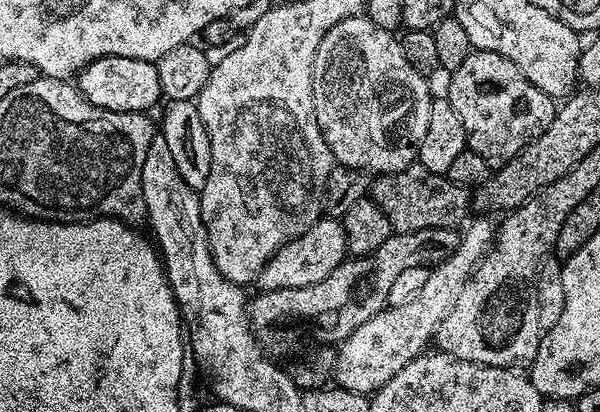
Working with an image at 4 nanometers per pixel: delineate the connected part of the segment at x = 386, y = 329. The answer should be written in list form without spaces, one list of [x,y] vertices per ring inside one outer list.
[[[478,216],[478,219],[471,224],[465,231],[461,231],[458,247],[452,256],[448,256],[448,260],[444,260],[438,266],[430,270],[428,280],[424,283],[424,288],[420,288],[420,292],[416,292],[416,296],[412,296],[410,302],[405,302],[399,306],[391,306],[380,311],[376,316],[372,316],[372,320],[368,320],[368,324],[360,324],[360,328],[356,328],[356,332],[352,332],[352,336],[348,336],[343,342],[337,343],[338,359],[334,362],[334,374],[332,370],[332,378],[334,378],[339,387],[344,390],[351,390],[357,394],[367,396],[373,395],[384,384],[388,384],[388,380],[392,380],[392,376],[396,376],[396,372],[400,372],[400,368],[404,368],[411,360],[417,358],[419,354],[427,349],[426,346],[431,345],[432,339],[438,333],[438,326],[444,320],[444,316],[458,302],[460,288],[464,288],[464,284],[470,279],[470,275],[474,273],[474,269],[482,263],[486,256],[486,251],[490,249],[495,237],[495,223],[490,223],[486,216]]]

